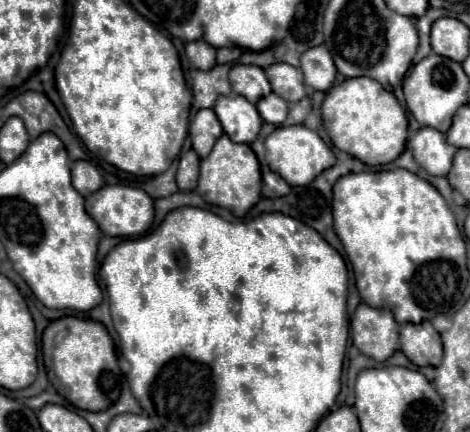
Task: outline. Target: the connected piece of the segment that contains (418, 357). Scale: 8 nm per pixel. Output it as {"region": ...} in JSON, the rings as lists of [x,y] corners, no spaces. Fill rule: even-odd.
{"region":[[[429,322],[421,326],[403,324],[401,326],[401,352],[415,366],[439,366],[443,356],[443,346],[439,334],[429,328]]]}

